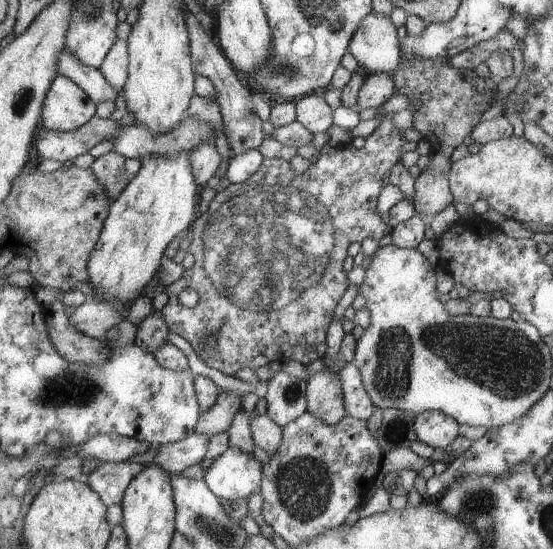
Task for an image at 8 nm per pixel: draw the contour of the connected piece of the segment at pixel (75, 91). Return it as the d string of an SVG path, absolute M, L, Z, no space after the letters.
M57 75L44 100L43 127L73 131L96 117L96 102L69 77Z

